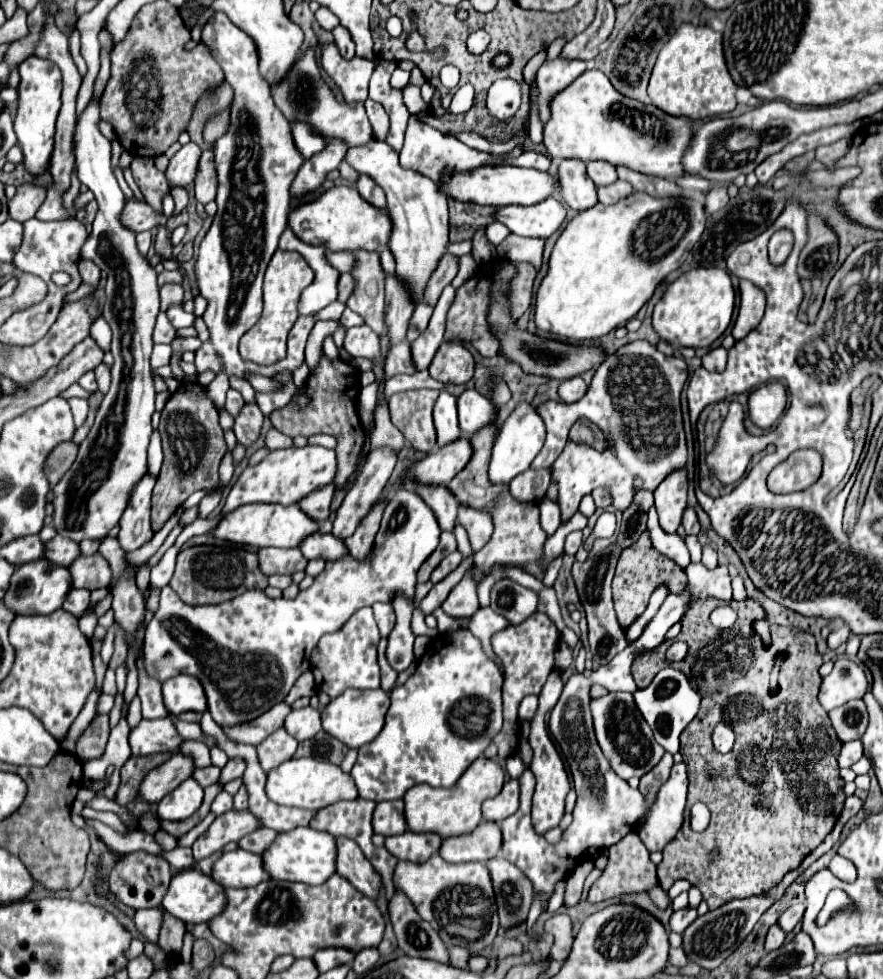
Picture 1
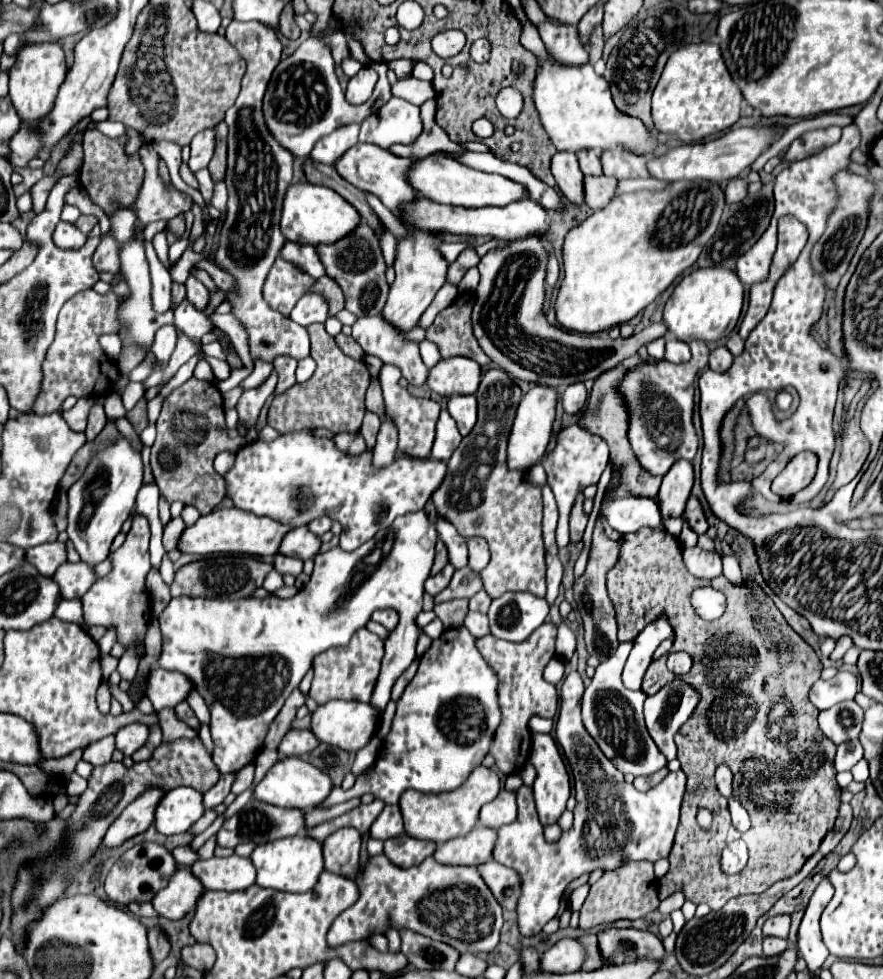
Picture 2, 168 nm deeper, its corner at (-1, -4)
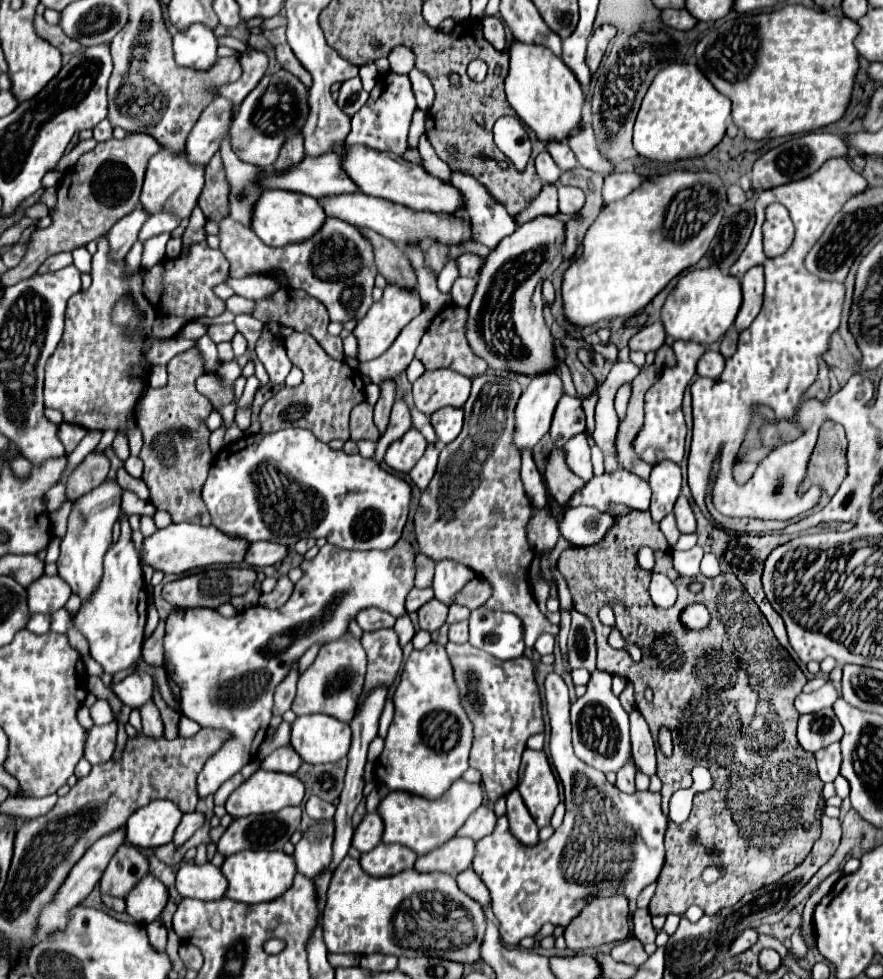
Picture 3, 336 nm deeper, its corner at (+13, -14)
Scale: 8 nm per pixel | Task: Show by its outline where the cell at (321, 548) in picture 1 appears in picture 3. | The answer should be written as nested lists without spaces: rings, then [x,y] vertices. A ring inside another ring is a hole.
[[[253,542],[247,550],[245,562],[251,566],[273,566],[277,562],[283,562],[289,554],[289,548],[285,548],[283,544],[273,544],[273,542]]]

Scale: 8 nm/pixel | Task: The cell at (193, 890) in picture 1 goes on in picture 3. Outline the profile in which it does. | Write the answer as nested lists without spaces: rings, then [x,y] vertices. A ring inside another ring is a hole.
[[[147,874],[125,898],[127,914],[139,922],[149,924],[161,916],[169,902],[169,890],[155,876]]]

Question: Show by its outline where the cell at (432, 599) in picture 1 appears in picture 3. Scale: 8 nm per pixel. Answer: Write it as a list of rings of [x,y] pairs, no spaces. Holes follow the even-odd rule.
[[[471,580],[465,588],[461,588],[461,592],[457,592],[453,604],[461,604],[461,606],[467,606],[471,610],[479,608],[487,598],[491,596],[491,586],[485,582],[485,580]]]

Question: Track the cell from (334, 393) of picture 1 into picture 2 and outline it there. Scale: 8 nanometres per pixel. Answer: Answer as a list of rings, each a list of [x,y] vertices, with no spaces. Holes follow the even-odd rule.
[[[309,324],[307,332],[311,338],[311,358],[317,362],[317,370],[307,382],[295,384],[273,398],[267,416],[269,426],[281,434],[303,428],[327,428],[335,434],[359,432],[365,416],[365,390],[371,380],[367,364],[345,356],[335,344],[335,338],[327,334],[325,324]]]

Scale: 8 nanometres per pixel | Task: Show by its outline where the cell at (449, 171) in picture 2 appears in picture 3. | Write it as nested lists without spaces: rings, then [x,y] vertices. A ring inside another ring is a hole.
[[[339,146],[335,152],[343,154],[343,166],[349,178],[359,186],[363,194],[369,196],[379,196],[385,200],[391,200],[395,204],[403,204],[413,210],[427,210],[433,214],[449,216],[455,214],[465,206],[465,198],[461,196],[461,190],[455,188],[451,182],[443,182],[441,178],[429,174],[423,166],[419,164],[409,164],[401,156],[387,154],[387,152],[377,152],[365,146],[353,146],[349,152]]]

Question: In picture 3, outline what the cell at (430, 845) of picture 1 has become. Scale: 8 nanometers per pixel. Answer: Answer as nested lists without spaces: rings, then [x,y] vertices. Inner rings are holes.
[[[379,844],[367,854],[361,854],[359,862],[371,876],[395,876],[407,868],[413,868],[417,854],[401,844]]]

